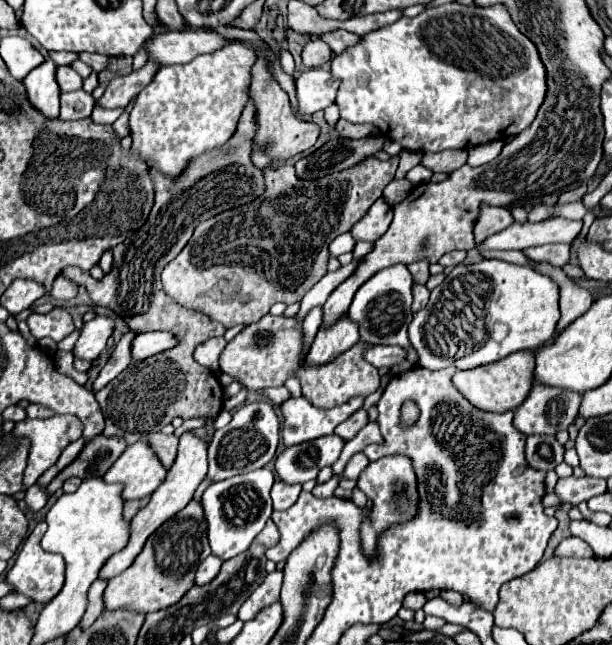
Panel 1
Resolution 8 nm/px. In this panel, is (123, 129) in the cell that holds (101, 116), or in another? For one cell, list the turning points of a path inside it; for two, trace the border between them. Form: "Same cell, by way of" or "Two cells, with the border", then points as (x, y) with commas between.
Two cells, with the border (112, 125), (125, 111)

